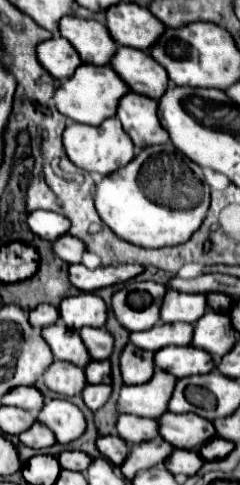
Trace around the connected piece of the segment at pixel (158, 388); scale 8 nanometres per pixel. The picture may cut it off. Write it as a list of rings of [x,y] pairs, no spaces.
[[[160,370],[152,376],[152,380],[136,386],[124,386],[118,398],[118,412],[146,416],[146,418],[160,418],[168,412],[168,402],[172,398],[176,386],[176,378]]]

